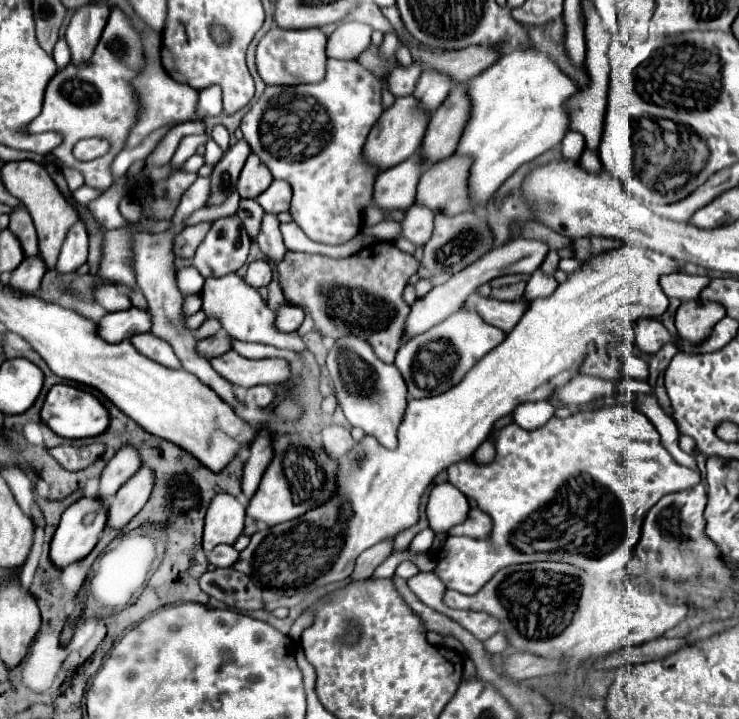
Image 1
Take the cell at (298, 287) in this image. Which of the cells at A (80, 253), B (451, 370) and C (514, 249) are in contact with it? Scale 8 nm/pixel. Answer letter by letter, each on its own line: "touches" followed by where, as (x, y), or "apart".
A: apart
B: touches (397, 351)
C: touches (405, 323)

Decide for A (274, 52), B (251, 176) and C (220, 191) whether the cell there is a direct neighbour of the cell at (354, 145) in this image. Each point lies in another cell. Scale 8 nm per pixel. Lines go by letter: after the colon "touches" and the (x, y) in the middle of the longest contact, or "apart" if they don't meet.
A: touches (303, 83)
B: touches (264, 164)
C: touches (248, 144)

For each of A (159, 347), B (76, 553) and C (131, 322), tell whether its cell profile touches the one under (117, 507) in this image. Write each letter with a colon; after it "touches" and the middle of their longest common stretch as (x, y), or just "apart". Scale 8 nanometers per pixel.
A: apart
B: touches (107, 512)
C: apart

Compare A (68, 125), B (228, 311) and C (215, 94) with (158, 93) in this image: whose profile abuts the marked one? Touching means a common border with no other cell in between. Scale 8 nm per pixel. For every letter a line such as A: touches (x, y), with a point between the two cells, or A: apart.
A: touches (134, 89)
B: apart
C: touches (197, 106)

